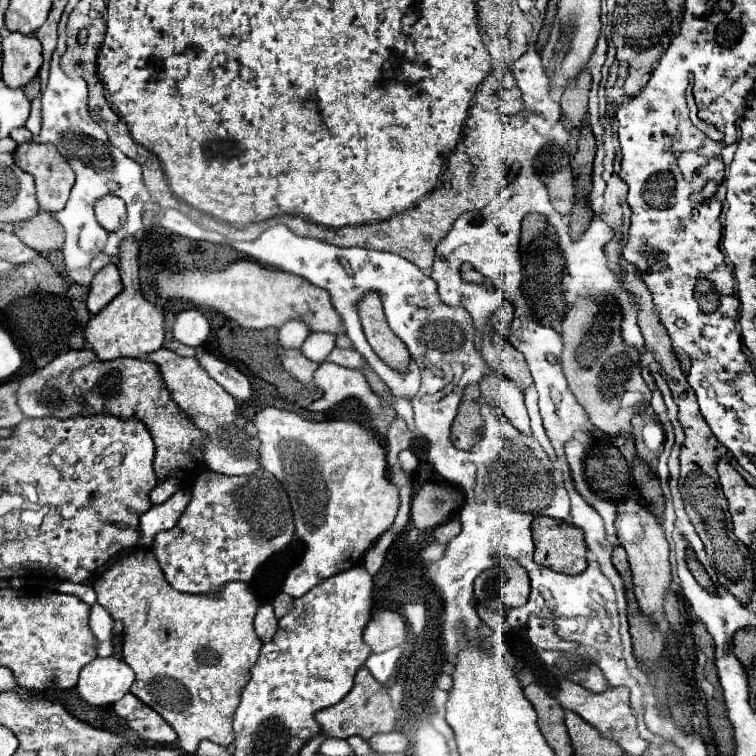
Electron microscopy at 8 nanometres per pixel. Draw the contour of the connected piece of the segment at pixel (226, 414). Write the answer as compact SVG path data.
M156 350L148 356L148 360L160 366L164 382L172 392L172 398L178 402L180 410L194 416L194 424L208 434L208 442L204 446L204 460L208 468L220 474L256 472L256 428L252 428L252 422L238 416L236 400L200 368L196 358L182 358L170 350Z

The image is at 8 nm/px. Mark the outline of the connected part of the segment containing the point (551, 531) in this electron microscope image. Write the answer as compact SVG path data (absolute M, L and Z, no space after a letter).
M536 516L532 538L536 564L564 574L578 574L586 568L586 544L580 528L558 518Z

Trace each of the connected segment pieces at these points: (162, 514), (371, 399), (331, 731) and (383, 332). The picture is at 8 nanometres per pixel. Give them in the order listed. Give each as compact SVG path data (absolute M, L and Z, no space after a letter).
M178 490L176 496L170 496L166 502L152 506L148 512L140 516L140 542L142 546L150 546L156 532L168 530L176 526L176 520L182 516L184 508L188 506L190 494Z
M324 362L324 364L320 364L318 372L314 373L313 380L320 385L320 388L324 388L324 396L318 398L316 402L312 402L312 406L310 406L312 412L324 412L324 410L332 408L334 404L338 404L340 400L346 400L352 396L360 398L376 414L380 412L378 396L370 390L364 374L358 370L348 370L338 364Z
M362 666L356 672L352 692L348 692L348 696L344 696L344 700L340 700L340 704L334 704L332 708L324 708L324 710L316 712L314 718L320 724L322 734L326 734L326 736L332 736L332 738L360 736L364 740L370 740L378 732L392 732L398 714L390 704L390 696L386 692L386 688Z
M370 292L366 300L360 302L358 314L372 350L382 358L384 364L404 374L408 370L410 354L406 350L406 344L390 330L386 316L382 312L382 302L380 298L376 298L374 292Z

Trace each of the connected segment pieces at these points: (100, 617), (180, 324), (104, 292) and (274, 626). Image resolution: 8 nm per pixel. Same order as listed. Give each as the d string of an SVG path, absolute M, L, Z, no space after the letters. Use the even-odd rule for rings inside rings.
M96 602L92 604L92 632L98 640L98 656L112 654L112 616Z
M182 310L174 320L174 338L188 346L202 346L210 334L208 320L198 310Z
M108 264L102 268L92 284L90 284L90 294L88 294L88 310L92 314L98 314L114 296L122 292L122 282L120 282L120 272L114 264Z
M262 604L258 608L256 620L254 620L254 628L256 628L256 634L258 634L258 638L262 642L270 642L272 640L272 636L278 630L278 620L276 620L274 608L270 604Z

